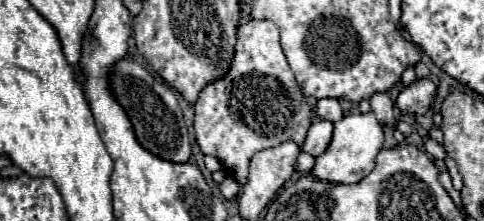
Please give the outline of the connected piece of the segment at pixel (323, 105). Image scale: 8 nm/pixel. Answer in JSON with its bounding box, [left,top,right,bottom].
[314,98,344,122]

